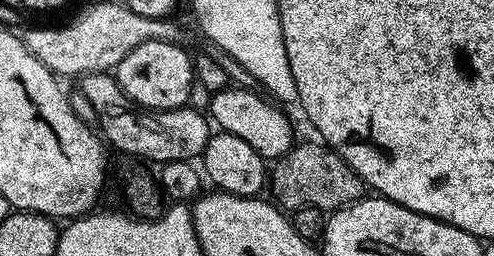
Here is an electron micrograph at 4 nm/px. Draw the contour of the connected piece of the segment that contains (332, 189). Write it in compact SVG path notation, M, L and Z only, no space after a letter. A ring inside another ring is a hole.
M300 142L288 153L275 160L270 169L269 186L273 200L285 210L296 209L304 205L322 210L322 213L335 212L344 205L350 205L361 199L366 187L359 176L348 164L328 146Z

